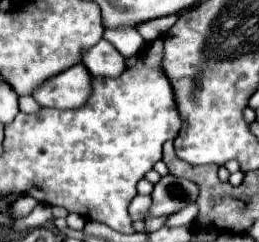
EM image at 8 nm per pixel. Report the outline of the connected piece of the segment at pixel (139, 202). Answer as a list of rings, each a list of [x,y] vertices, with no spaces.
[[[136,195],[130,203],[130,217],[134,221],[138,219],[146,219],[148,217],[148,209],[150,209],[150,197],[148,195]]]

